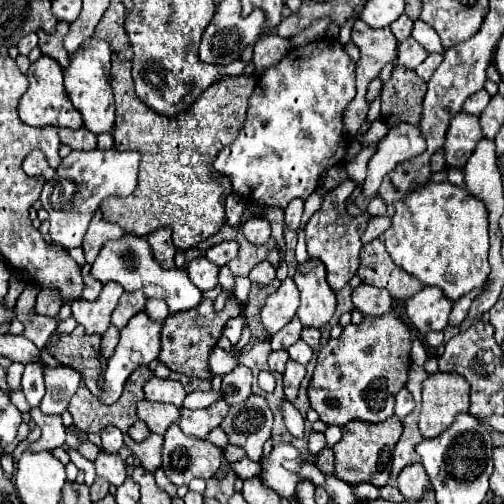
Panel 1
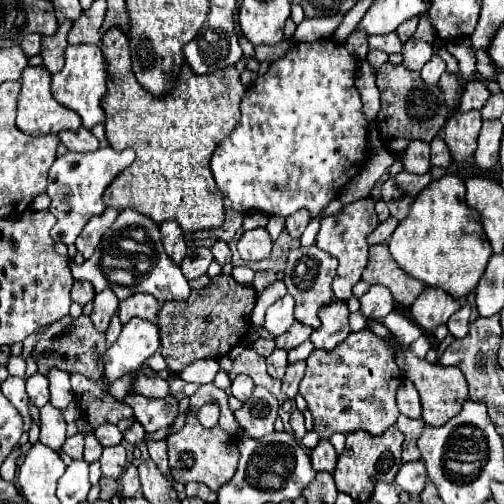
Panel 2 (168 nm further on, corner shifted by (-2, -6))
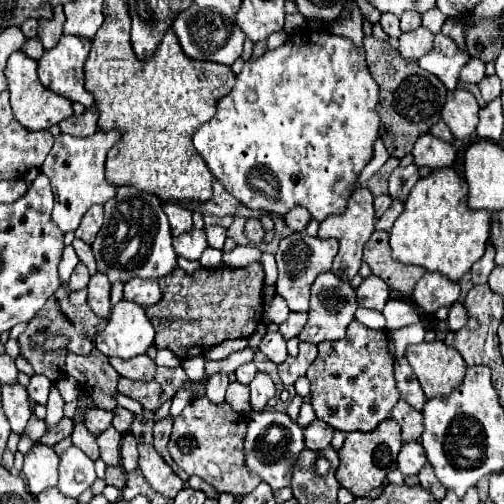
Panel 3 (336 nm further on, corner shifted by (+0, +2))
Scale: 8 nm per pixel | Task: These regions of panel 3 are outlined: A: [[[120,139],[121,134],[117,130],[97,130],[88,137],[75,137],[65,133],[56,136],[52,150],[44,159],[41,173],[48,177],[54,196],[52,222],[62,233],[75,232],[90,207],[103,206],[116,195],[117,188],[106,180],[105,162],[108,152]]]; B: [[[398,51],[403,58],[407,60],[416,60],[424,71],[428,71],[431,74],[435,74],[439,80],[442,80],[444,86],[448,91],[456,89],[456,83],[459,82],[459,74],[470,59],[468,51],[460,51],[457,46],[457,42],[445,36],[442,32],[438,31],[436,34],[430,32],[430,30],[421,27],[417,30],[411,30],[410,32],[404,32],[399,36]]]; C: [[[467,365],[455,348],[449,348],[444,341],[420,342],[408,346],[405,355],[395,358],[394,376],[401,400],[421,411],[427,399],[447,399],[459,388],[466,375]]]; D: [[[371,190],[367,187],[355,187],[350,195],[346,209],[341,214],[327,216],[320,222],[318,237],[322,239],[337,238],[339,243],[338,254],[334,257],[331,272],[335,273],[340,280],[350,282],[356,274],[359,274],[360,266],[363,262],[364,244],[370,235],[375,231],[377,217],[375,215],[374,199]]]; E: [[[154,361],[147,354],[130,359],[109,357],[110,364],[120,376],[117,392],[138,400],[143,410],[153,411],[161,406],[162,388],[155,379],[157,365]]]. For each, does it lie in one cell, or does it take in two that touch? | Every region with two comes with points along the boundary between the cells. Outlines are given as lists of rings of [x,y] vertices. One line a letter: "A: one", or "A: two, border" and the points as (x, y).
A: one
B: two, border (435, 34), (432, 47), (416, 60)
C: two, border (404, 356), (406, 363), (413, 371), (423, 394), (427, 398)
D: one
E: two, border (120, 377), (135, 381), (155, 379)

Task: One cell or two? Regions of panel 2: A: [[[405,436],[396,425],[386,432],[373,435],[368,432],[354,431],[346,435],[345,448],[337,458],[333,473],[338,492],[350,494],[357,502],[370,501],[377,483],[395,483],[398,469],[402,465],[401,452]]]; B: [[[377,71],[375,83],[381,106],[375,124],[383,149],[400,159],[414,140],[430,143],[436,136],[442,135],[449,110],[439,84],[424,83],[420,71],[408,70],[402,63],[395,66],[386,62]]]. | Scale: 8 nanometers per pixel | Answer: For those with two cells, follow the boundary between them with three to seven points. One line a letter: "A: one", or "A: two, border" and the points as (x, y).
A: one
B: one

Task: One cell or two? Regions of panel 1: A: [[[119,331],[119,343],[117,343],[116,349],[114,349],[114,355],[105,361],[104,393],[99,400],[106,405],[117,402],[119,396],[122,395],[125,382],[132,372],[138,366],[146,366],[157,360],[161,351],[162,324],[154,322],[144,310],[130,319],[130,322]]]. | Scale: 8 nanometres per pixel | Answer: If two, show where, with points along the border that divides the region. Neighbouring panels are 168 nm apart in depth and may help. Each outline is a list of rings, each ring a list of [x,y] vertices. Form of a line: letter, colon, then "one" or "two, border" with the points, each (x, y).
A: one

